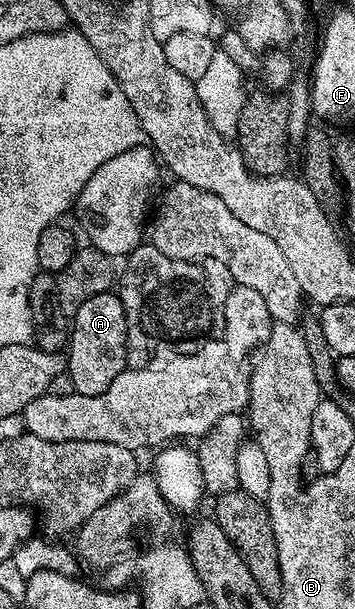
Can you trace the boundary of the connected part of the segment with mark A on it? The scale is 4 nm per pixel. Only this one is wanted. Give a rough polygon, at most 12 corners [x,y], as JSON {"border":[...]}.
{"border":[[118,292],[85,299],[70,322],[65,372],[76,393],[109,391],[126,368]]}

